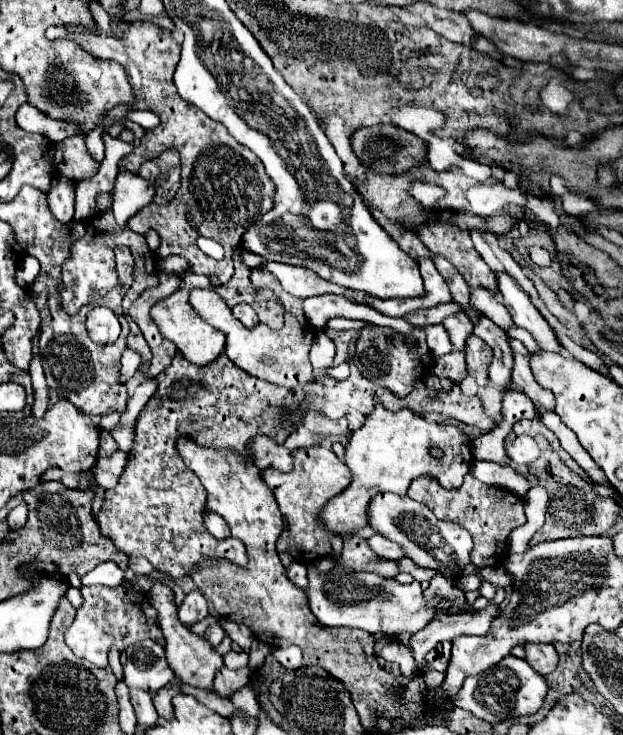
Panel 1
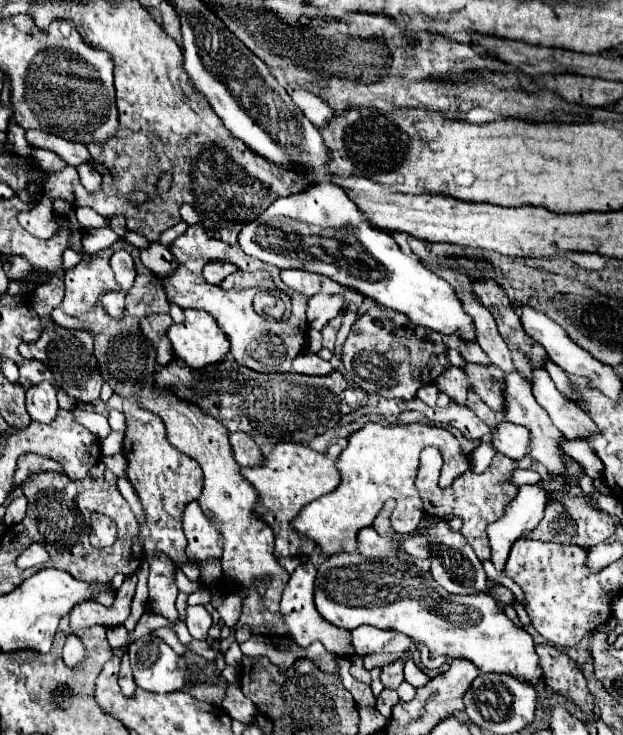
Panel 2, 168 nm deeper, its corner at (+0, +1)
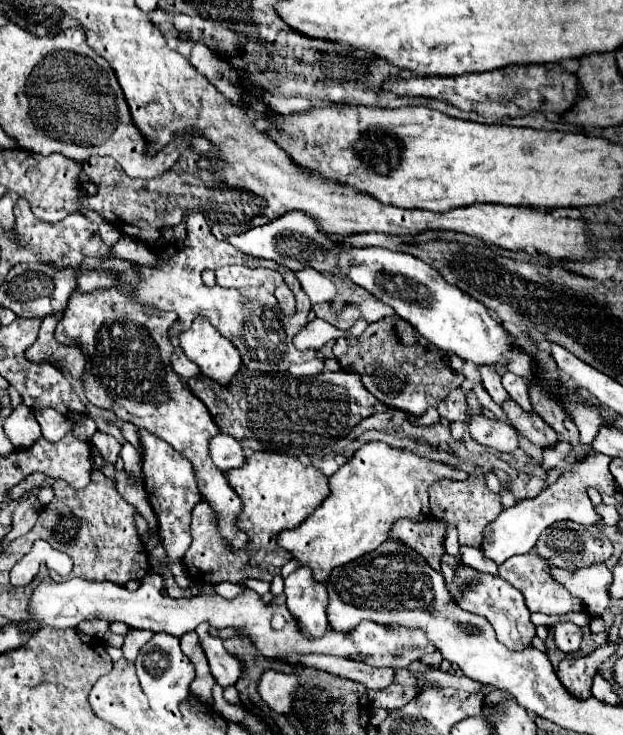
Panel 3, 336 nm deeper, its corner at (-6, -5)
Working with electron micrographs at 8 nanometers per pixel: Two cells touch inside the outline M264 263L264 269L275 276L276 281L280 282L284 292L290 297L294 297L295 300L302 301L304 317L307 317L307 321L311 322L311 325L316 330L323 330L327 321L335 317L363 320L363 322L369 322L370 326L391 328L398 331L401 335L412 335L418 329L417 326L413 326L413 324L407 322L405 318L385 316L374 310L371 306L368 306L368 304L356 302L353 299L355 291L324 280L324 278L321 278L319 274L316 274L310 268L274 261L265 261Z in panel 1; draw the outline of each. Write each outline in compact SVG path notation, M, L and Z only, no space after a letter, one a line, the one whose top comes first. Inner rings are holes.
M274 261L264 263L264 269L275 276L284 292L295 300L302 301L320 294L336 294L351 299L355 296L355 291L324 280L310 268Z
M320 294L302 300L304 317L316 330L323 330L331 318L341 317L369 322L370 326L391 328L401 335L412 335L417 326L413 326L405 318L389 317L380 314L368 304L361 304L354 299L336 294Z

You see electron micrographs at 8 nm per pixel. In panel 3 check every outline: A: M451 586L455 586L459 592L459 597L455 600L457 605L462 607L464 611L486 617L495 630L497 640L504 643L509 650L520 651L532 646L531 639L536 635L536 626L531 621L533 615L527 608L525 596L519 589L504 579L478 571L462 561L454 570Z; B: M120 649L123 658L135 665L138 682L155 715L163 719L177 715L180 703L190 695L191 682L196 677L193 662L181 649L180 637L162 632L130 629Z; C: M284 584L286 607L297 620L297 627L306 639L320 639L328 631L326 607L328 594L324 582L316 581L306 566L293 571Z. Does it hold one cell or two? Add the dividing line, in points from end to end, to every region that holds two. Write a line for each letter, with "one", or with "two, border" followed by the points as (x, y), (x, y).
A: one
B: two, border (154, 633), (138, 651), (134, 664)
C: one

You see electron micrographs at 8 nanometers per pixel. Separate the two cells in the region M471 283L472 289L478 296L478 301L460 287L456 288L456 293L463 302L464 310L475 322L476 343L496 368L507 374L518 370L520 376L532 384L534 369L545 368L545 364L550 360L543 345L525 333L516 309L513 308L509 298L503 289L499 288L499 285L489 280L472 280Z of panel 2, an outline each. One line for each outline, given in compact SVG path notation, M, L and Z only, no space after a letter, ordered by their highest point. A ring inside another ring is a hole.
M472 280L472 289L478 296L478 300L483 304L484 308L488 309L488 312L493 316L493 320L496 323L496 329L499 331L499 335L505 340L505 344L511 352L512 363L514 370L518 370L520 376L527 380L529 384L532 384L534 379L535 368L545 368L545 364L549 362L549 357L545 351L543 345L534 341L532 337L529 337L523 329L523 325L516 313L516 309L513 308L509 298L503 292L503 289L499 288L494 282L489 280Z
M457 287L456 293L463 302L463 308L466 313L472 317L475 322L476 343L483 349L491 364L496 368L509 374L514 371L511 352L509 351L505 340L499 335L496 329L495 320L483 304L464 289Z

